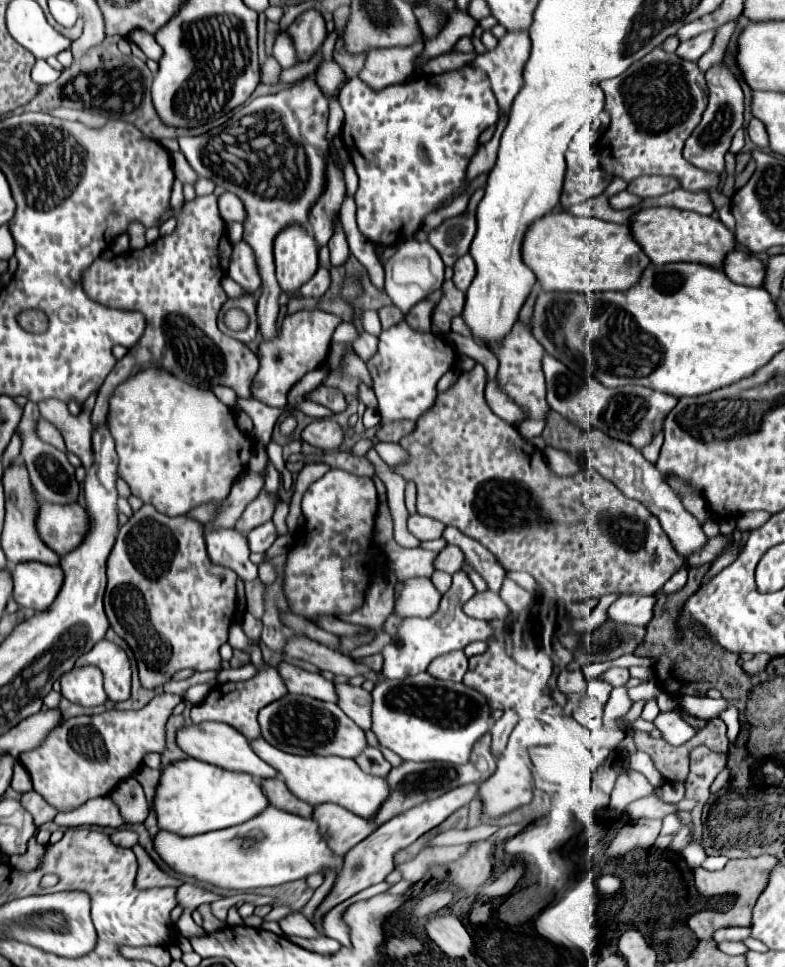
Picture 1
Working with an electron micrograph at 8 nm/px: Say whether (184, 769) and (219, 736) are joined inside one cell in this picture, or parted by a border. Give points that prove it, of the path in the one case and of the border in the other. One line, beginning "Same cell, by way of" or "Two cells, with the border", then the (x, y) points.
Two cells, with the border (188, 757), (214, 764), (225, 770), (251, 774), (251, 776), (260, 779), (261, 782)

